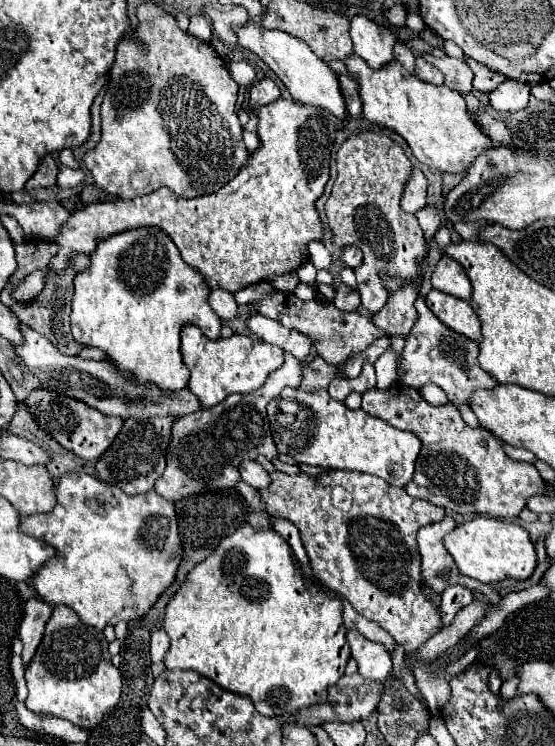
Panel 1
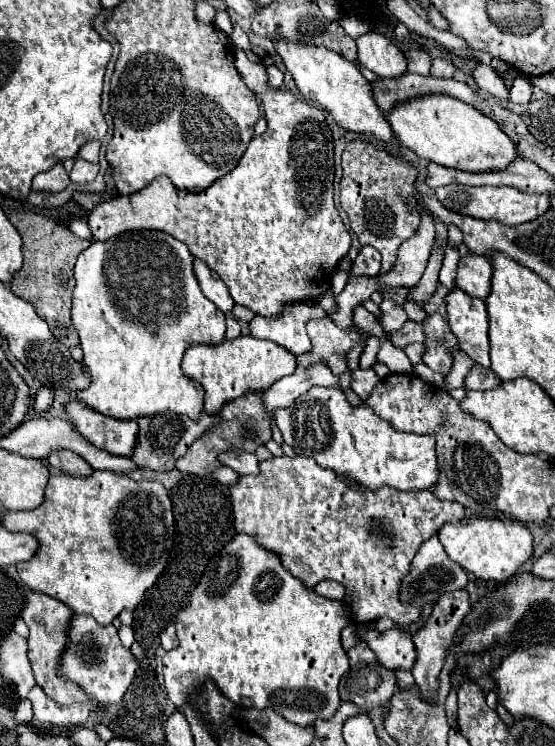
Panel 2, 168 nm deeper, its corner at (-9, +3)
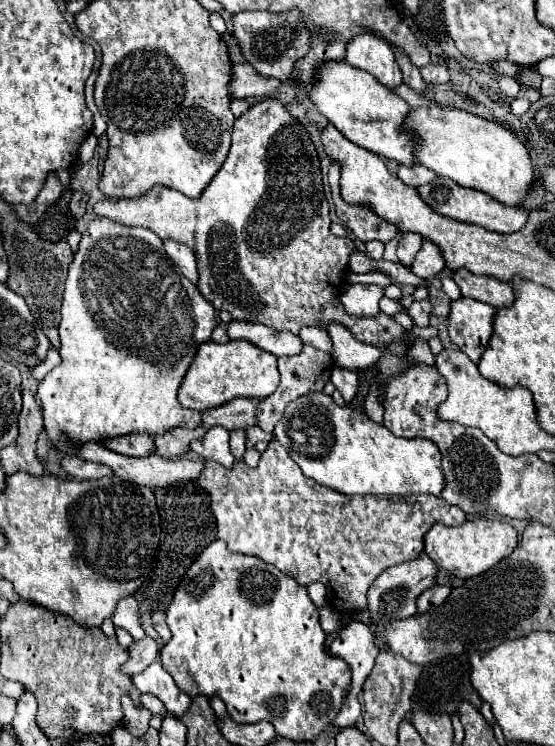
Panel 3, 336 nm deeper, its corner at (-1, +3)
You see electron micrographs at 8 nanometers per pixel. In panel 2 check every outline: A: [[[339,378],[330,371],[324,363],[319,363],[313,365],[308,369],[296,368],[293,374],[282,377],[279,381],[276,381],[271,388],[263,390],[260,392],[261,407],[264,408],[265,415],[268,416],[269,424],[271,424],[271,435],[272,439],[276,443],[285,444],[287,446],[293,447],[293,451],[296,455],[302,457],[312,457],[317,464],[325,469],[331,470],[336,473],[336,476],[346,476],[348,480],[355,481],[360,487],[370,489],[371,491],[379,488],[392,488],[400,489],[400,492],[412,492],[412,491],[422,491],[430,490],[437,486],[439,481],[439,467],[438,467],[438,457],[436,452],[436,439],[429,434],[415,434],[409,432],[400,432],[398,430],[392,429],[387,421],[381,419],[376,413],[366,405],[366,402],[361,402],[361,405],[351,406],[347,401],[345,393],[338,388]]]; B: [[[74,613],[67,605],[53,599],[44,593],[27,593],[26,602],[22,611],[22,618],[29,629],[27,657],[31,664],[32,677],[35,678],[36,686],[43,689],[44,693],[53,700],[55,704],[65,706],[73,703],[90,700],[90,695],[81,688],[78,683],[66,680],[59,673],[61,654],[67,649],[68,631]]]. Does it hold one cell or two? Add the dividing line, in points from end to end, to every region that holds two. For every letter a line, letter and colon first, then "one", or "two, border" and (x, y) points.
A: two, border (337, 387), (322, 385), (311, 387), (288, 406), (280, 408), (273, 415), (283, 442)
B: one

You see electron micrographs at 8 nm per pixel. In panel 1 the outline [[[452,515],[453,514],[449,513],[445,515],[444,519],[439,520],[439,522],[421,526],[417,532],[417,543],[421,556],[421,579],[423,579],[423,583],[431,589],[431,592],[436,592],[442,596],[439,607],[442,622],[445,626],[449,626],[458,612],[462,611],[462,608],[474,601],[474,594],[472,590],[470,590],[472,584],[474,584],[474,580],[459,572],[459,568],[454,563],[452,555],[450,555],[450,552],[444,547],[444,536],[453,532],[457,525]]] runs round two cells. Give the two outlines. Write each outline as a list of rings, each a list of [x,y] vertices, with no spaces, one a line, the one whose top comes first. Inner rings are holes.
[[[453,514],[445,518],[421,526],[417,532],[417,543],[421,556],[421,579],[431,589],[431,592],[441,595],[448,585],[460,584],[472,588],[474,580],[459,572],[452,555],[444,547],[444,536],[453,532],[456,522]]]
[[[460,584],[448,585],[444,592],[441,592],[442,601],[440,602],[440,611],[442,622],[449,626],[458,612],[474,601],[474,594],[470,587]]]

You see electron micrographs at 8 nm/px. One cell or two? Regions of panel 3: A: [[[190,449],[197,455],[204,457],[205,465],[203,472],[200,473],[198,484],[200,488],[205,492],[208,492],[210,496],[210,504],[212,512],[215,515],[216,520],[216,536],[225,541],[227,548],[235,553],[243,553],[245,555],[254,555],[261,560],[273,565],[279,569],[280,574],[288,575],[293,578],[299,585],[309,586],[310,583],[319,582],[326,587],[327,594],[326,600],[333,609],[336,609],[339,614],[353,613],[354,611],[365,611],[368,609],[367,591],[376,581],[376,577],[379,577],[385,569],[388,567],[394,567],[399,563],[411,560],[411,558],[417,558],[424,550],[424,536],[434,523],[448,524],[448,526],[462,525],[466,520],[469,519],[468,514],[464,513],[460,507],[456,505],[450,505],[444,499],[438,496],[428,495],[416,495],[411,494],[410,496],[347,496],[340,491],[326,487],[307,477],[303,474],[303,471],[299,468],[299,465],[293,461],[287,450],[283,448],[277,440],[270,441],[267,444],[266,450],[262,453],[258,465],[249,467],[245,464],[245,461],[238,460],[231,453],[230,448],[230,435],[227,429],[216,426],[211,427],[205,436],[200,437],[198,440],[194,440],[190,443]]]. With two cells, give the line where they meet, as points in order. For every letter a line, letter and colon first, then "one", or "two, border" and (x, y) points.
A: two, border (238, 460), (230, 467), (225, 467), (215, 460), (205, 461)

